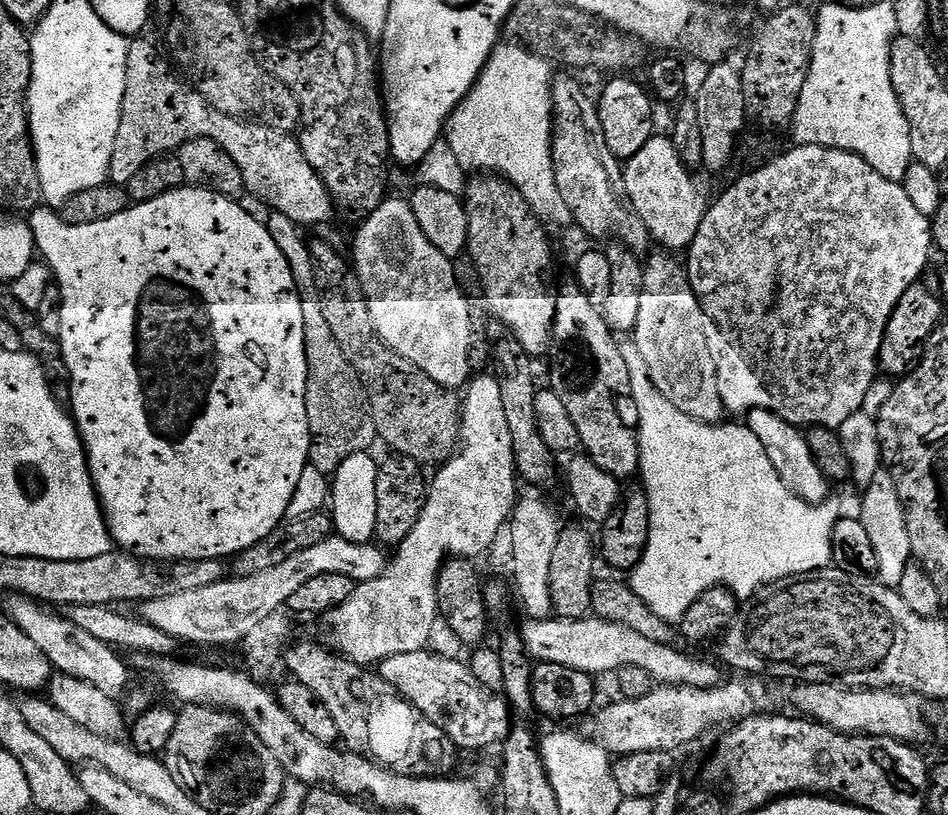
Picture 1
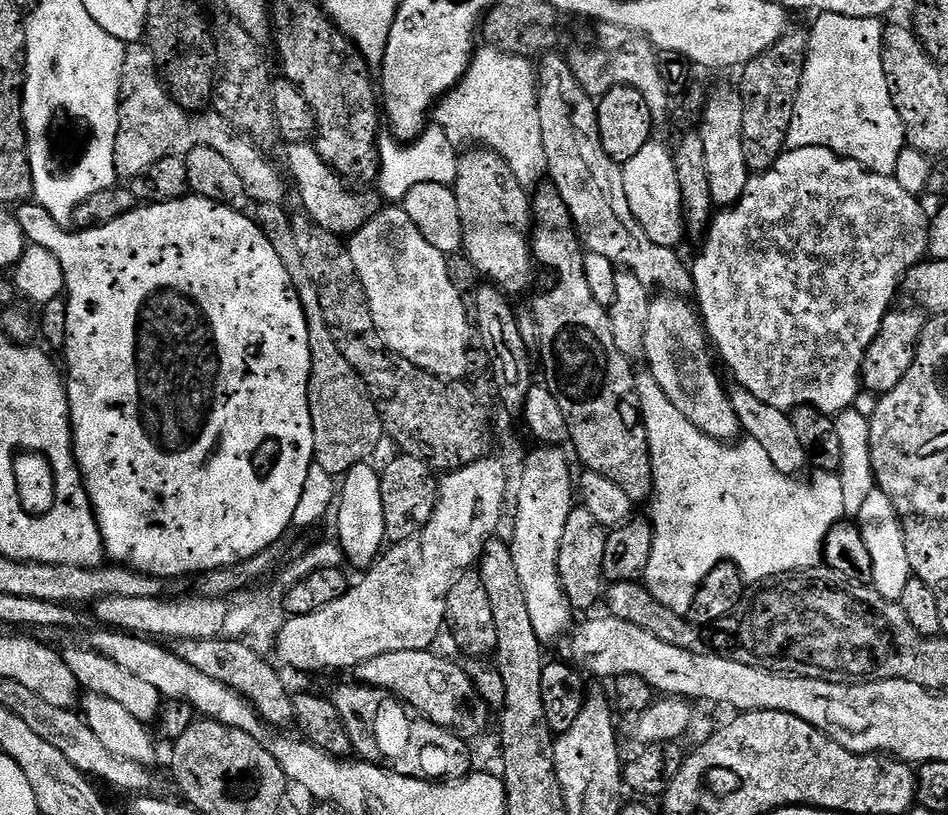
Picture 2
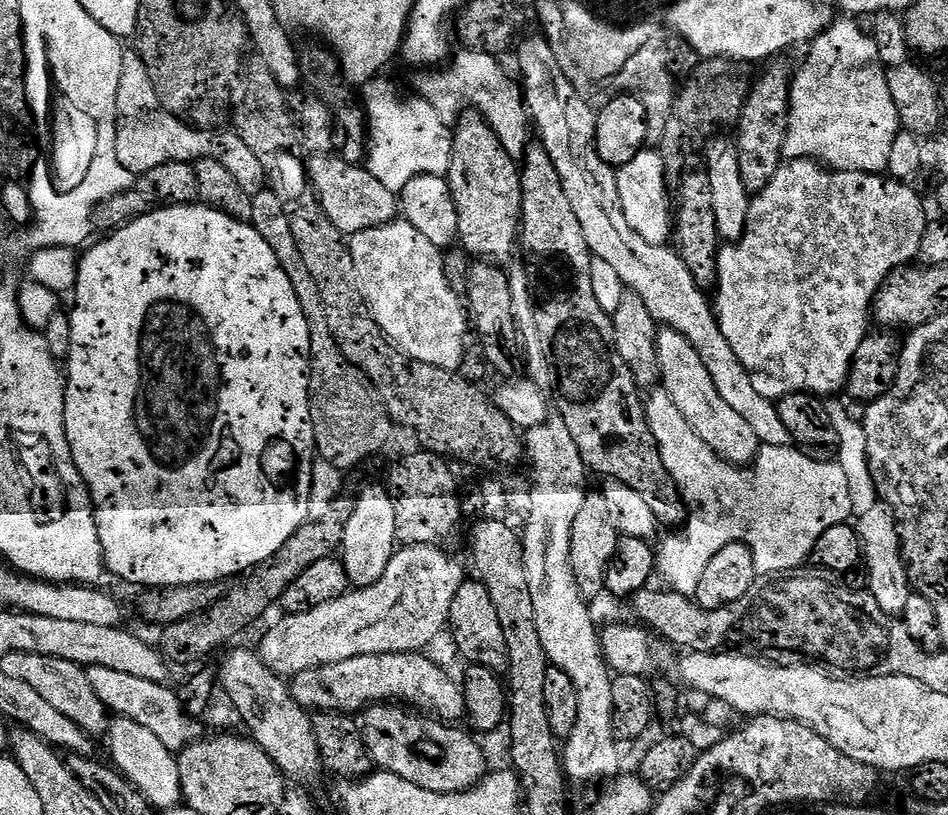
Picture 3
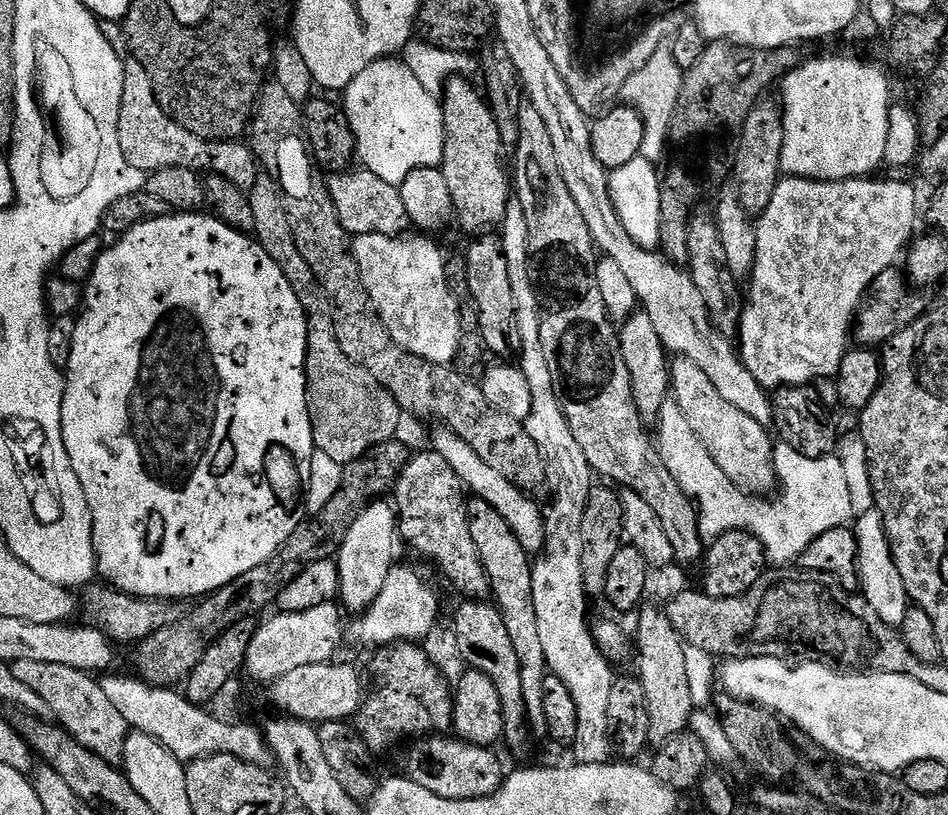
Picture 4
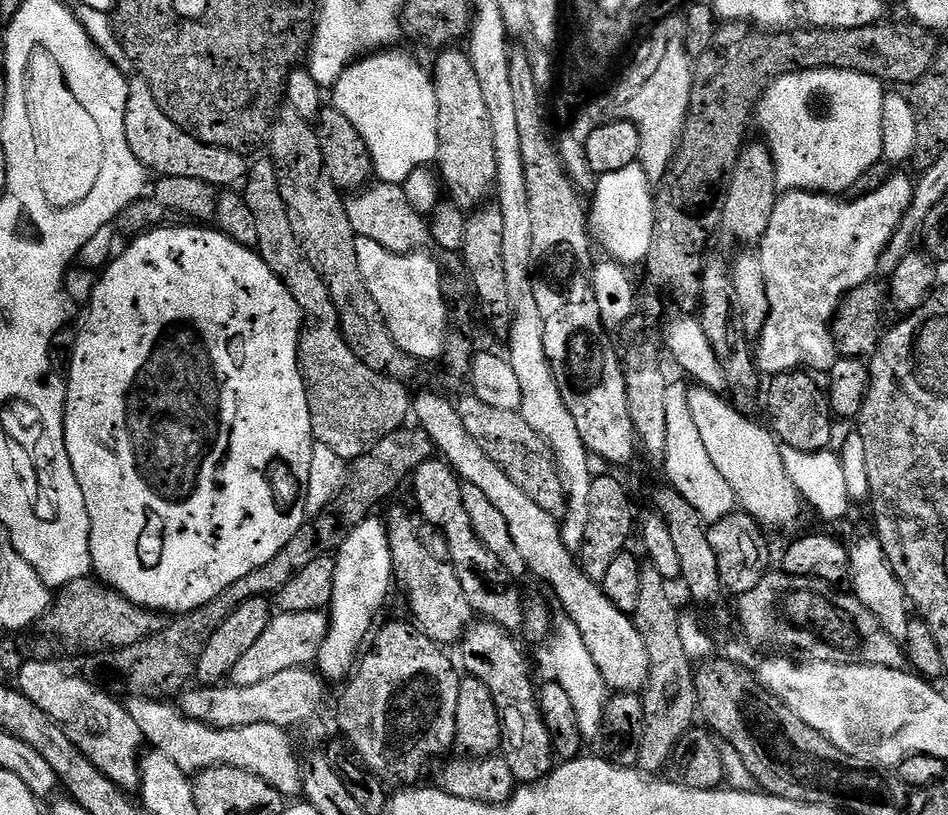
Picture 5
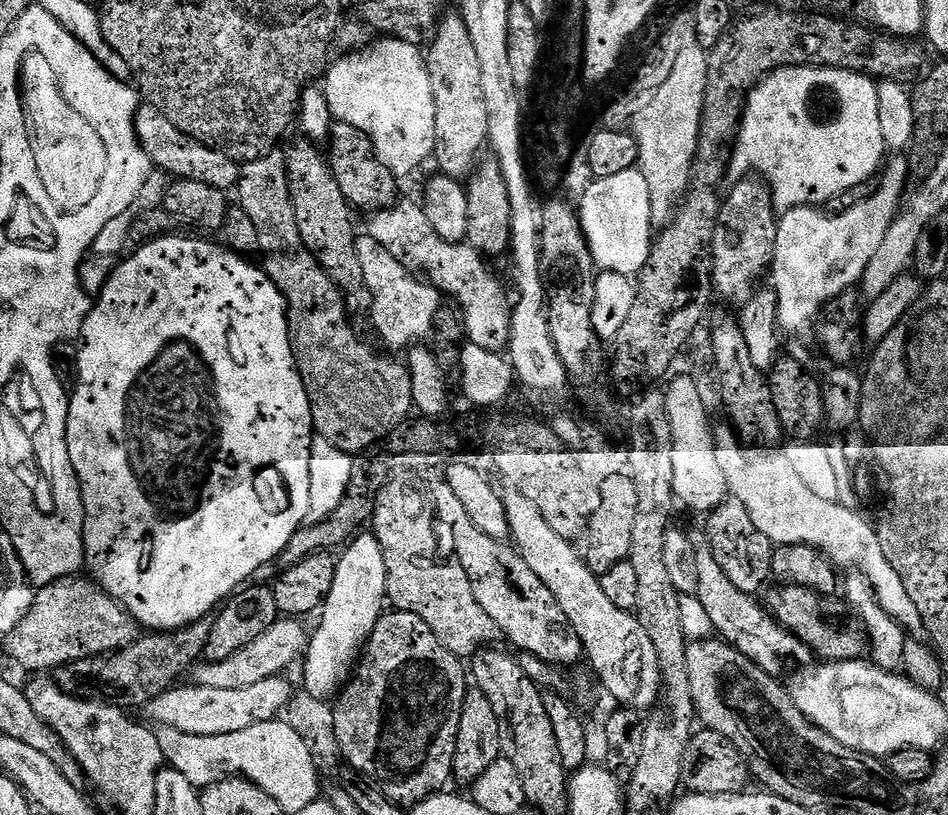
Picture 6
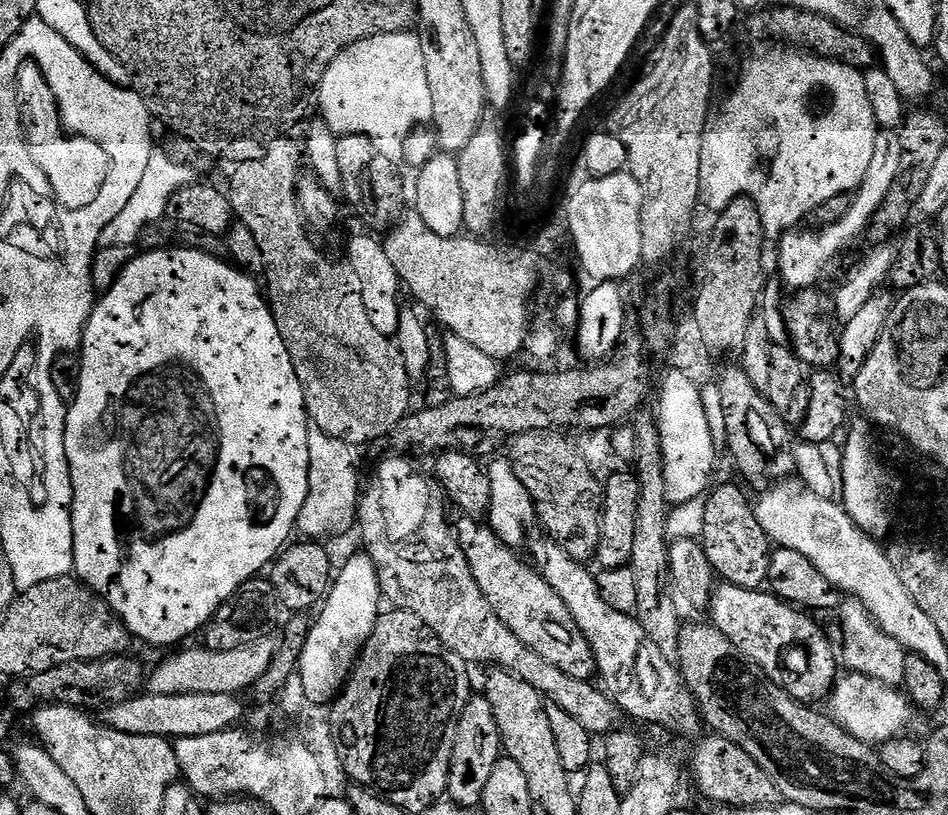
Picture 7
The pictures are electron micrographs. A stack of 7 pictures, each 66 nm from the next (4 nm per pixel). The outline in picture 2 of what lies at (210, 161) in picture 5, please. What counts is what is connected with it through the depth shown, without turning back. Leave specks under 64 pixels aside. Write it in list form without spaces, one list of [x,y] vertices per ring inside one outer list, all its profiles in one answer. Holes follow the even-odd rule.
[[[147,43],[127,45],[120,71],[120,109],[114,142],[117,177],[137,176],[142,174],[146,166],[158,162],[158,158],[185,157],[198,146],[210,146],[210,150],[218,150],[218,154],[223,154],[234,165],[234,170],[246,185],[249,201],[256,204],[280,204],[283,201],[284,176],[256,149],[259,147],[247,135],[225,124],[215,110],[193,114],[183,108],[177,100],[172,99],[172,93],[161,80],[156,59]]]

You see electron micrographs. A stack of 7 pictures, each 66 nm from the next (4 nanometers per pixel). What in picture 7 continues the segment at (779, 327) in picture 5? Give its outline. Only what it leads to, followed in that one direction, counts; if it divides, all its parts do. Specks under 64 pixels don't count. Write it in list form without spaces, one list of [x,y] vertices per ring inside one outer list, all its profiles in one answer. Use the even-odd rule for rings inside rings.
[[[877,131],[874,142],[874,158],[870,158],[870,170],[866,170],[866,178],[851,197],[852,205],[841,220],[825,226],[821,232],[800,232],[789,230],[779,237],[780,261],[778,275],[790,289],[812,290],[828,272],[828,267],[859,238],[863,232],[869,231],[877,212],[884,204],[884,199],[890,194],[890,186],[894,186],[894,178],[898,178],[902,166],[902,142],[899,131]]]

